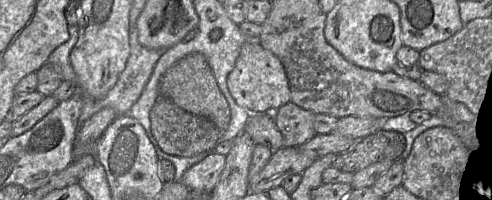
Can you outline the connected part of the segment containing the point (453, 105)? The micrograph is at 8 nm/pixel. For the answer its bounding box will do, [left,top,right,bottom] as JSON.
[401,95,474,160]

